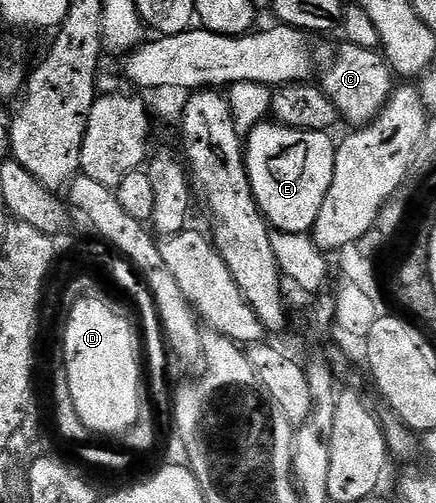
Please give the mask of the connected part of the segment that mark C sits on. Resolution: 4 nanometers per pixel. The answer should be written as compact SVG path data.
M340 42L334 48L316 49L315 60L319 65L319 87L337 107L340 119L346 120L350 129L368 128L383 110L395 87L395 76L380 51L348 42Z

